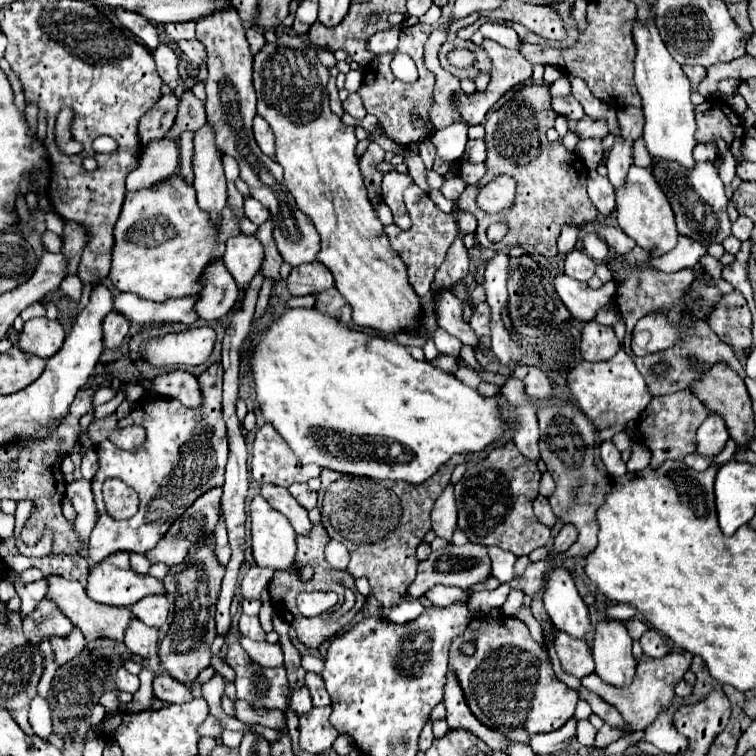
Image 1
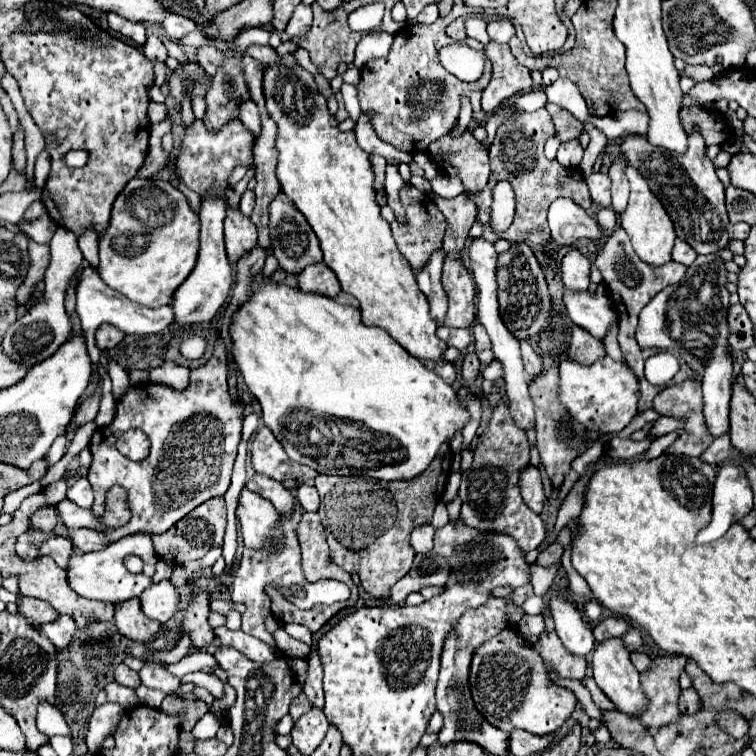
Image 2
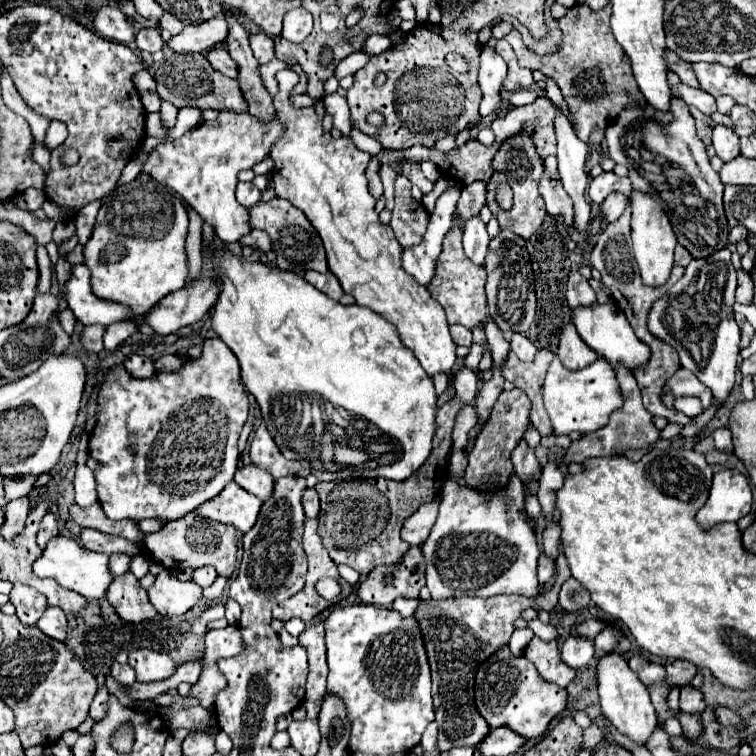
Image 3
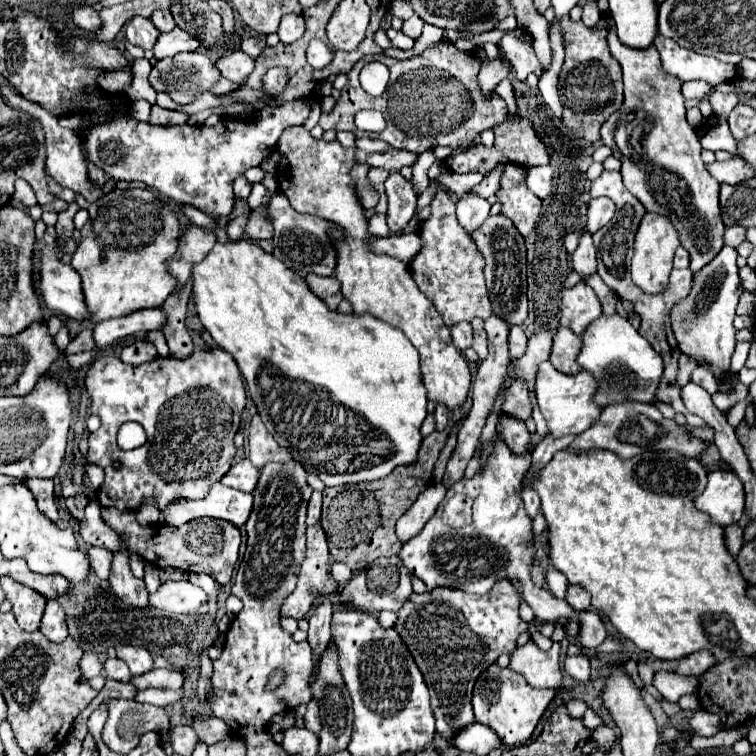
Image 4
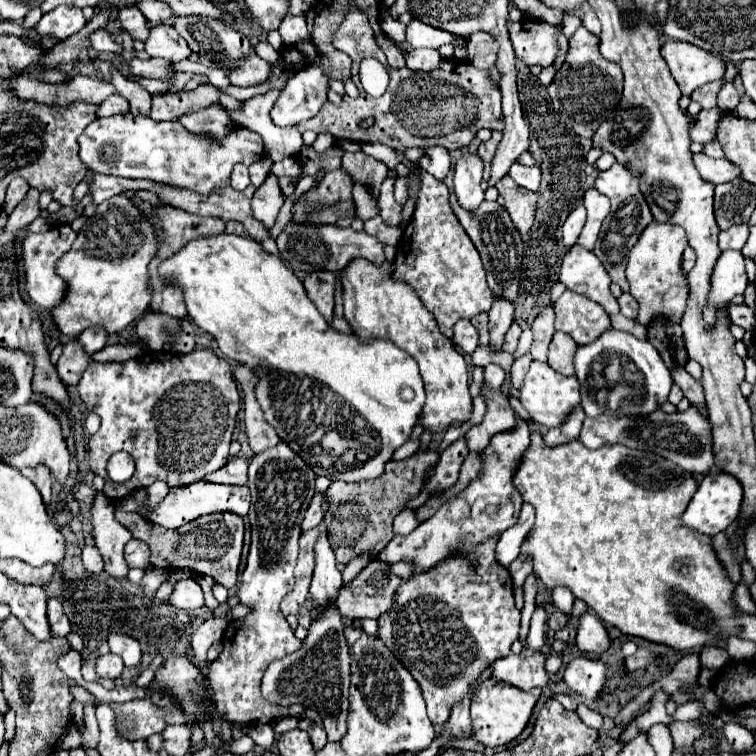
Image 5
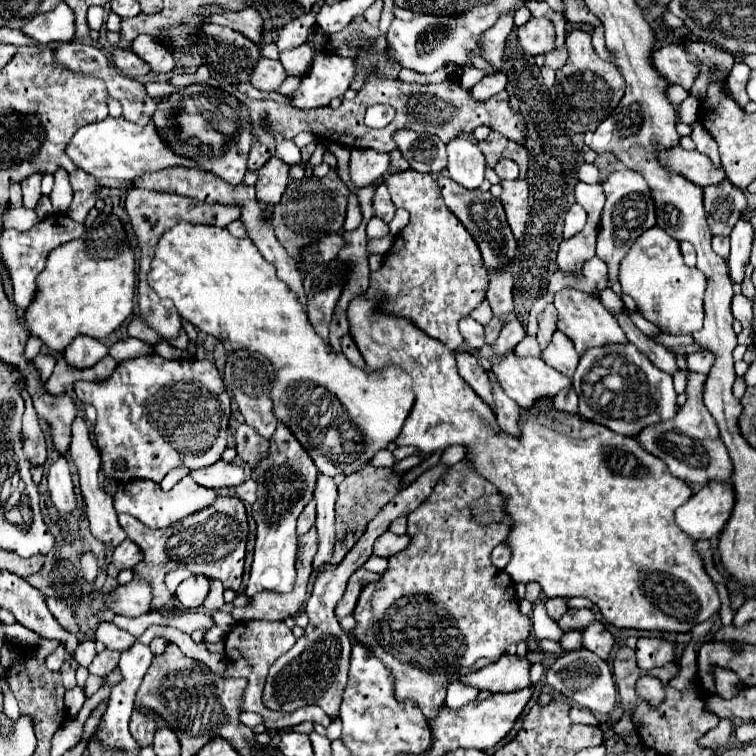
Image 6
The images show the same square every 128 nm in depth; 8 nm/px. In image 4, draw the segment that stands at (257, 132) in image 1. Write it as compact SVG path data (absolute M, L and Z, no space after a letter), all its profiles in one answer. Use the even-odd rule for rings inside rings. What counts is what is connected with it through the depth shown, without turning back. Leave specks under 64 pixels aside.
M200 52L178 54L158 60L150 72L150 84L156 92L166 92L176 104L186 106L196 96L212 90L220 80L214 60Z

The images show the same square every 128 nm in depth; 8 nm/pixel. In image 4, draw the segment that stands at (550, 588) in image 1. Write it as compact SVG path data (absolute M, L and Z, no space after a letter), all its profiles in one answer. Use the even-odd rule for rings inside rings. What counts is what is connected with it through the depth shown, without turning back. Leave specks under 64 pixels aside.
M578 654L578 656L566 656L564 660L564 670L580 680L580 682L588 682L590 680L590 660L584 656L584 654Z

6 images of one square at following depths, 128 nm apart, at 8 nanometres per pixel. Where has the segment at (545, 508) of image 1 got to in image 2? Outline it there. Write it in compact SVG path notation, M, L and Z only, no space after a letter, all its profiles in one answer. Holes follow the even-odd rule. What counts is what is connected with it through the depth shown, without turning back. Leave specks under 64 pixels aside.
M534 466L524 468L524 474L520 474L520 488L522 488L522 498L524 502L536 512L542 512L544 506L544 490L542 490L542 480L540 480L540 470Z

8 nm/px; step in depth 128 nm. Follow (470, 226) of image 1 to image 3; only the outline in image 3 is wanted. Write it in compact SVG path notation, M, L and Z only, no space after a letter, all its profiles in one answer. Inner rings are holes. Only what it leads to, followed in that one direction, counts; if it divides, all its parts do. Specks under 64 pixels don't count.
M486 182L468 184L462 188L462 196L456 206L456 216L462 216L462 220L470 220L482 210L484 204L486 204Z

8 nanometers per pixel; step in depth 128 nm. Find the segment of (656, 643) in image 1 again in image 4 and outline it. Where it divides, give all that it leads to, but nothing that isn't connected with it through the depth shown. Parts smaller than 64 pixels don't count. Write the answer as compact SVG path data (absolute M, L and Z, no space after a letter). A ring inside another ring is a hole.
M500 442L488 468L484 468L474 478L462 478L452 484L438 508L438 512L428 520L424 530L402 544L400 558L416 576L422 576L422 582L430 591L432 588L456 588L462 592L486 594L500 580L518 582L524 594L526 604L534 610L538 622L556 622L558 618L572 618L580 622L578 642L584 648L596 650L606 634L604 622L594 610L574 612L566 600L556 598L548 590L536 586L530 578L534 562L534 534L532 520L524 510L520 492L524 474L530 470L532 456L516 456L510 448Z

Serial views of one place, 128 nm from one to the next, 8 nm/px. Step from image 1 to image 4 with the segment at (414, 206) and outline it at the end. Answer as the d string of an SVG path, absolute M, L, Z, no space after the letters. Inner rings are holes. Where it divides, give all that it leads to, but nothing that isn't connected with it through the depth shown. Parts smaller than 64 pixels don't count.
M392 172L386 180L386 194L388 194L388 212L386 212L388 228L392 234L396 234L402 232L414 216L414 188L400 172Z

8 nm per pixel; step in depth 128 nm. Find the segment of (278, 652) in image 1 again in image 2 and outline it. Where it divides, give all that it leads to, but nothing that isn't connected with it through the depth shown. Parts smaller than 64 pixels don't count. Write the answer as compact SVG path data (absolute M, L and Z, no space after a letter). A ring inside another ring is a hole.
M216 628L216 640L218 646L232 646L238 648L248 659L258 662L272 662L278 658L278 650L266 642L260 642L242 630L228 630L228 628Z

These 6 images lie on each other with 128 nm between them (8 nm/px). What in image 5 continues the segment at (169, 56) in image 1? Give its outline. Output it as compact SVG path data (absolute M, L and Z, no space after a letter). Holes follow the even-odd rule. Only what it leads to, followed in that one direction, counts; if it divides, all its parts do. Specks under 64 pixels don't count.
M122 6L118 10L118 20L120 20L120 26L132 36L132 40L140 40L140 42L148 40L150 28L144 20L144 14L136 6Z

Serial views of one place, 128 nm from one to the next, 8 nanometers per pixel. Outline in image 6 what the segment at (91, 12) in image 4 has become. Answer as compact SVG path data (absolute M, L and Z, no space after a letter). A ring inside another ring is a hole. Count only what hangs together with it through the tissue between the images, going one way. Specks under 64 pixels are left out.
M58 4L54 10L34 16L22 30L30 38L38 40L40 44L46 44L52 40L68 42L74 38L74 32L76 32L74 22L76 18L72 8L68 8L66 4Z

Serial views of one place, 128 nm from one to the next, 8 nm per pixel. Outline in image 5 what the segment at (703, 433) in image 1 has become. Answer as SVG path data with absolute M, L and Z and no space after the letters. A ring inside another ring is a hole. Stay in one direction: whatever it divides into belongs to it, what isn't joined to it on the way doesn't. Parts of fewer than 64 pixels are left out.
M724 250L718 258L708 292L708 302L702 308L704 328L712 330L718 322L718 310L726 310L732 304L732 298L744 294L748 286L748 276L744 270L744 256L740 250Z

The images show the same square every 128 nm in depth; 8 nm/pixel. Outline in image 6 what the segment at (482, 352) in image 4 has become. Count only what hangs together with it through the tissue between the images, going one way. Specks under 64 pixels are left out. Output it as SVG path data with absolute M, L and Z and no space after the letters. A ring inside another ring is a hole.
M484 300L484 304L480 304L476 310L472 310L470 316L472 316L476 322L480 322L482 326L488 326L488 322L490 322L490 318L492 318L492 310L488 308L488 302Z

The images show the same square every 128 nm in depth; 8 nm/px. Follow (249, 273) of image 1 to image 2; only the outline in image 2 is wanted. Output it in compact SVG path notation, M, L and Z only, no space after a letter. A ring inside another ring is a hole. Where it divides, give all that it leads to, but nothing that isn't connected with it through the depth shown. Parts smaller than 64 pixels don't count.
M228 208L226 216L226 254L230 264L236 264L246 252L256 248L258 232L256 226L240 210Z

